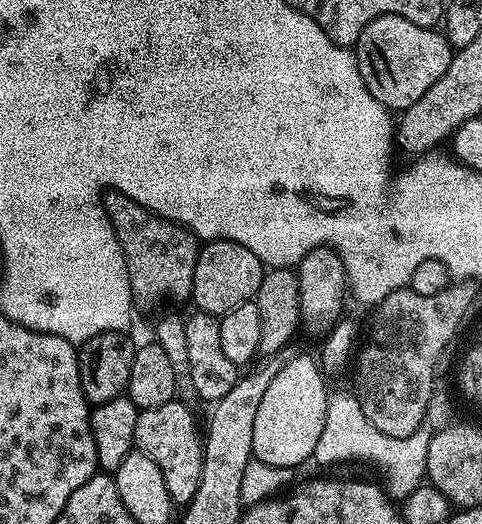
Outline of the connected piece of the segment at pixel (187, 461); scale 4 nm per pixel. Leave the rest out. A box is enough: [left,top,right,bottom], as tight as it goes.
[134,400,203,507]

